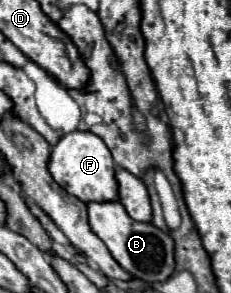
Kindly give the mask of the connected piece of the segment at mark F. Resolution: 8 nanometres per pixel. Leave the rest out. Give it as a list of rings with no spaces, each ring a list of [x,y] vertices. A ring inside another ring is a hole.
[[[73,131],[67,133],[53,149],[49,171],[53,179],[71,195],[81,199],[83,203],[103,203],[103,201],[119,201],[119,183],[115,179],[115,161],[111,151],[91,131]]]

